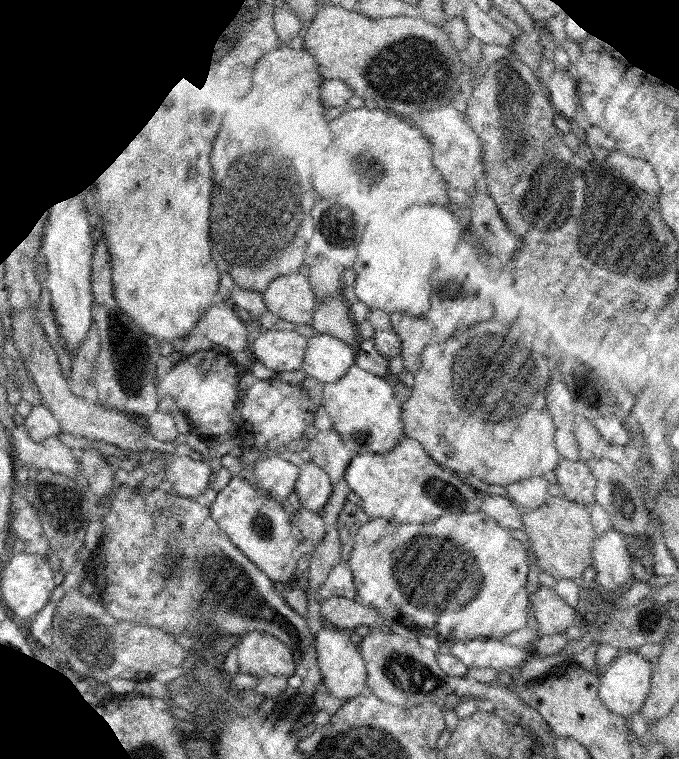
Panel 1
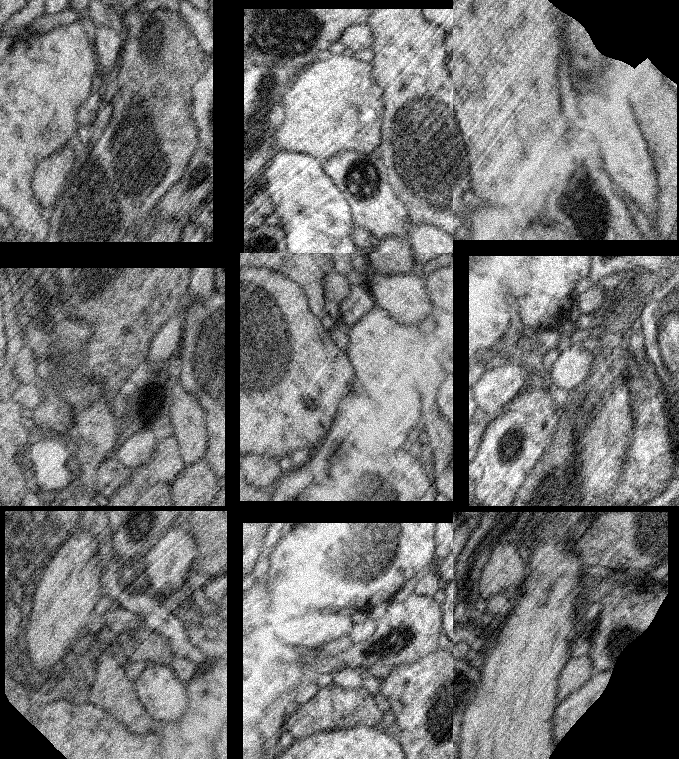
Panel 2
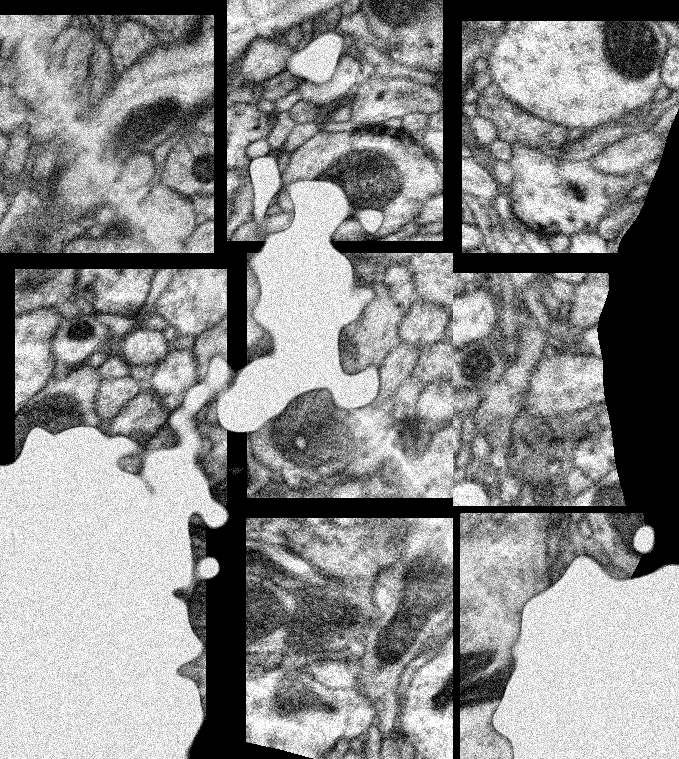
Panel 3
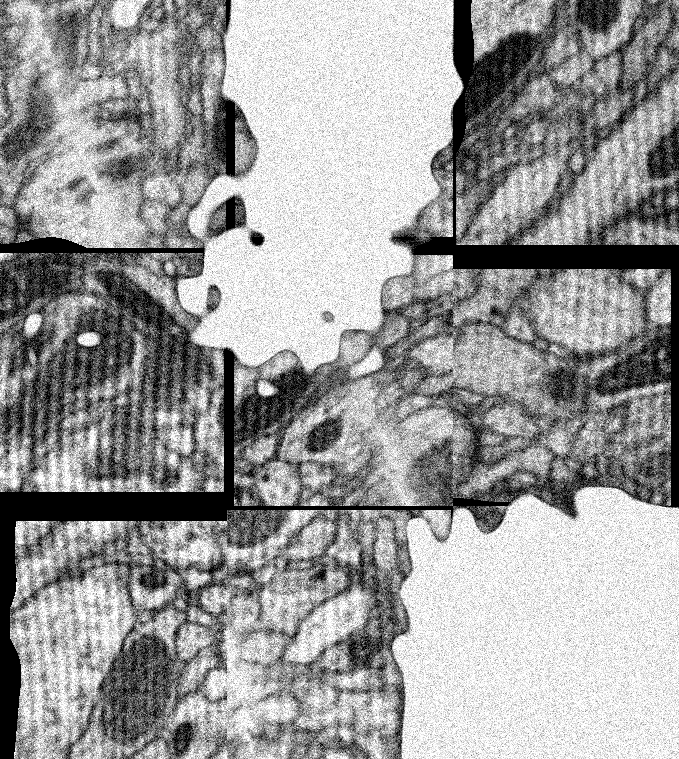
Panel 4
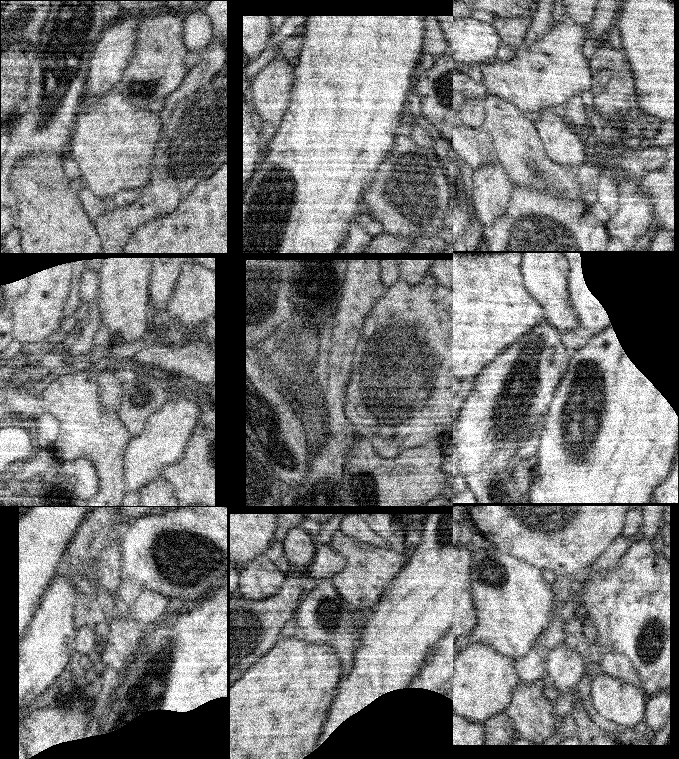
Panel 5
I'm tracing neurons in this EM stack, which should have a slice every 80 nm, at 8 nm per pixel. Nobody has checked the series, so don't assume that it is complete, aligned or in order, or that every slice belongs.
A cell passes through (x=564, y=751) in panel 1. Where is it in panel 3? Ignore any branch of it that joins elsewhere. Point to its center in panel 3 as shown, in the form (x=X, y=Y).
(x=638, y=152)

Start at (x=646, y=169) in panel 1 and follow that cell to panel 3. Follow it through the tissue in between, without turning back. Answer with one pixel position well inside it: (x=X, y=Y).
(x=335, y=673)

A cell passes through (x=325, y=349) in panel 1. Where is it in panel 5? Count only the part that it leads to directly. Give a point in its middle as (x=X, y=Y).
(x=246, y=530)

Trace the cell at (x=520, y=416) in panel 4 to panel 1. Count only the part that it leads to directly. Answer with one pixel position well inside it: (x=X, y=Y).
(x=373, y=3)

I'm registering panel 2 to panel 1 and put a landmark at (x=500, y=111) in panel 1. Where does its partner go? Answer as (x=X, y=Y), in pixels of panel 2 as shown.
(x=170, y=64)

